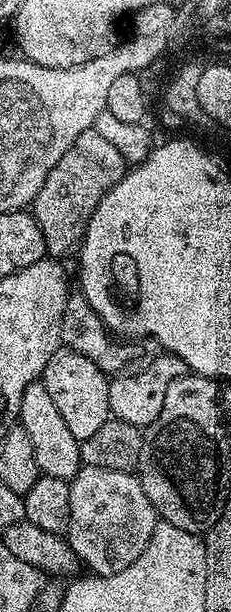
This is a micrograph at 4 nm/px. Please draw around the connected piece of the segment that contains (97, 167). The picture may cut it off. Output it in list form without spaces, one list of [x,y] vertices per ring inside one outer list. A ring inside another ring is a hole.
[[[96,130],[82,132],[82,136],[74,140],[66,156],[58,160],[46,178],[46,184],[30,207],[30,213],[46,240],[48,254],[53,259],[75,255],[83,247],[84,235],[88,233],[88,225],[98,204],[124,179],[125,173],[126,163],[122,154]]]

